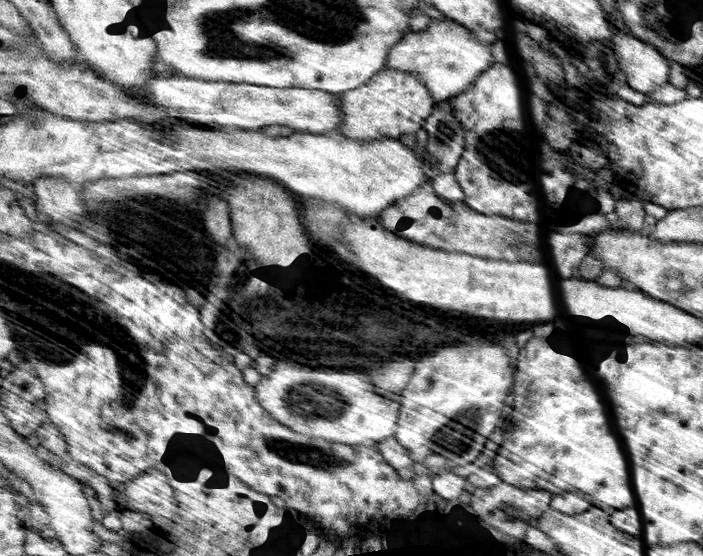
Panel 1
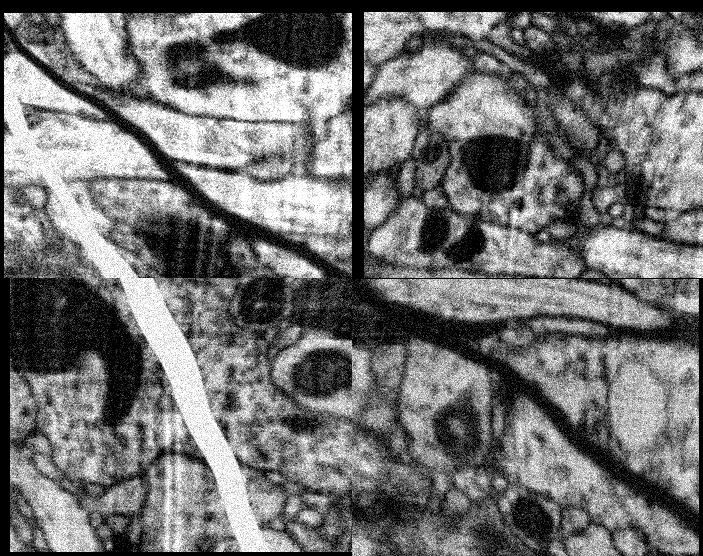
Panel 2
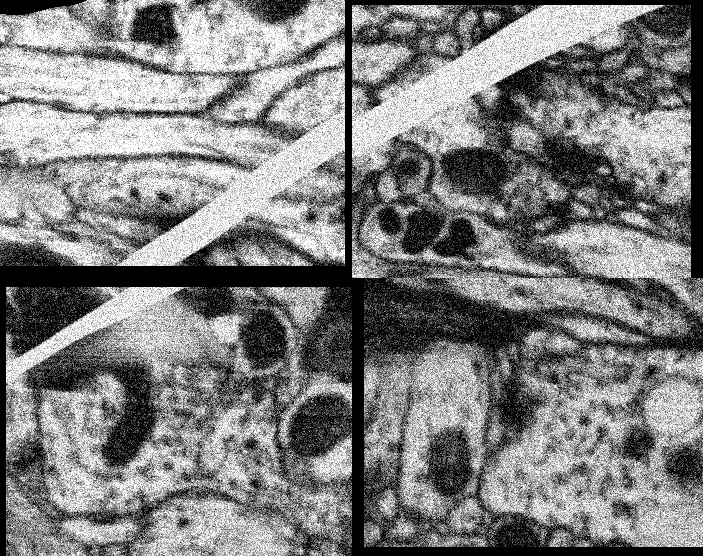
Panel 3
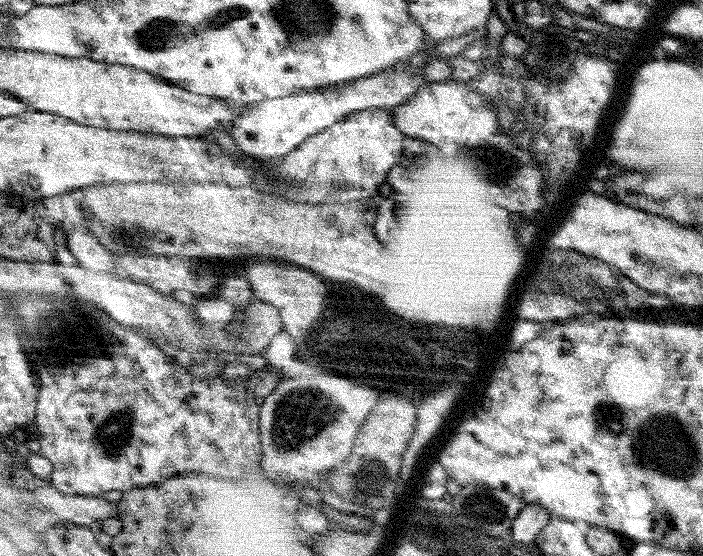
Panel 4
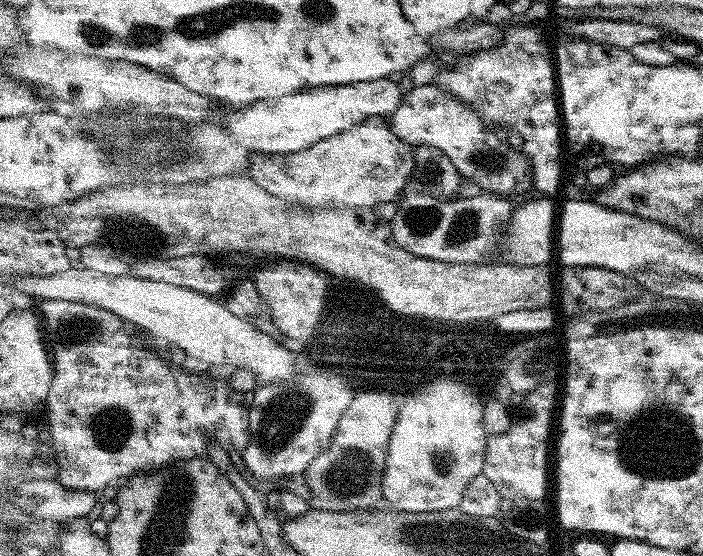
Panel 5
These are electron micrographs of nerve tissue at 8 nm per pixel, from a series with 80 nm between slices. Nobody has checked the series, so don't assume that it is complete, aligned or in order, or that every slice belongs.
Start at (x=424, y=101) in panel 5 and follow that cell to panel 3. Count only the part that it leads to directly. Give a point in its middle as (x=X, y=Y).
(x=474, y=173)

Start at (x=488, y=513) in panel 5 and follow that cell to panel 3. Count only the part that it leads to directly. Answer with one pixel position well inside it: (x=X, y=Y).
(x=469, y=516)

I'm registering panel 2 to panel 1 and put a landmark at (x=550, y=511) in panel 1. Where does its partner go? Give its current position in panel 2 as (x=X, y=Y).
(x=561, y=521)

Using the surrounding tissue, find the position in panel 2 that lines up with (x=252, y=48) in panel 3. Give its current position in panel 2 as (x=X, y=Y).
(x=282, y=95)

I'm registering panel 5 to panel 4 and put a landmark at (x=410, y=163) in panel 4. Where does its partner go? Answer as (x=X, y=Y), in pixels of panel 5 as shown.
(x=426, y=169)

